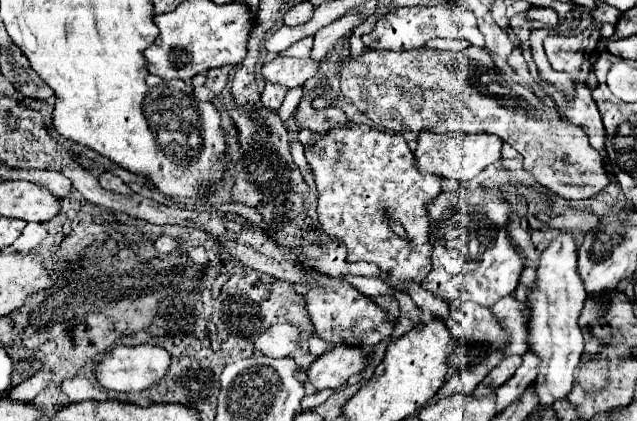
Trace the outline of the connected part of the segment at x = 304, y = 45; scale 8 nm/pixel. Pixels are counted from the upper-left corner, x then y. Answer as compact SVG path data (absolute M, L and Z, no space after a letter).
M312 36L310 38L304 38L296 44L292 44L288 50L280 52L280 56L288 56L288 58L308 58L310 56L310 50L312 50Z

